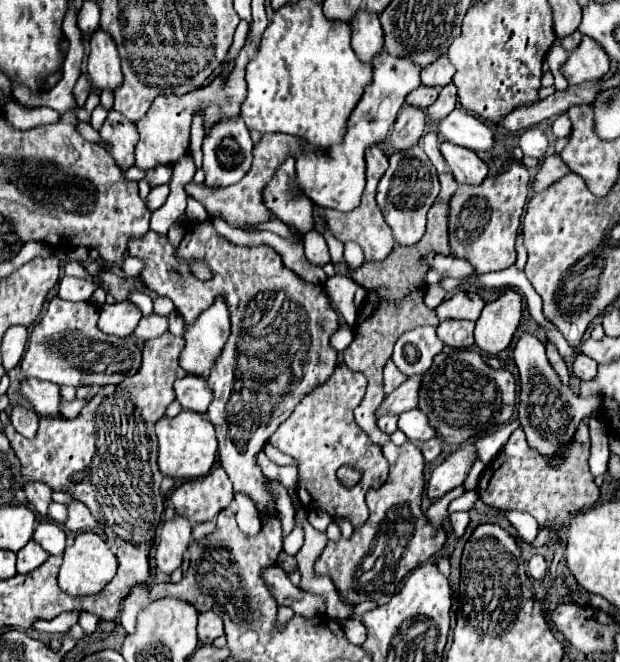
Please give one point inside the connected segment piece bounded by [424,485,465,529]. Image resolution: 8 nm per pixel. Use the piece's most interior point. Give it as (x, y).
(436, 512)

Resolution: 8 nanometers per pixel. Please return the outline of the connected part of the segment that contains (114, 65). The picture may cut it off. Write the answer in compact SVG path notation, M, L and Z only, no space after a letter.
M96 31L90 41L90 57L88 57L88 73L92 85L100 91L122 85L122 69L120 57L114 47L114 41L104 31Z

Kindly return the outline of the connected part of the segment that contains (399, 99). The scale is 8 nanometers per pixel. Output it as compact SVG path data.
M382 53L374 59L374 81L364 91L354 115L350 117L350 131L346 133L340 145L328 147L328 157L318 151L314 145L304 145L302 155L296 159L298 187L314 201L314 205L352 211L360 203L360 195L364 191L364 149L370 143L382 143L390 127L394 125L398 111L402 109L404 97L420 85L420 67L410 63L410 59L394 59L392 55Z

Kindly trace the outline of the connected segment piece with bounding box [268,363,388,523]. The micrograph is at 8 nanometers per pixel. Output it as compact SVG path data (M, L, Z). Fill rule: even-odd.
M344 363L338 367L338 371L334 371L334 375L314 393L306 395L306 399L302 399L302 403L292 411L292 415L272 433L272 437L268 439L270 445L274 445L278 451L292 455L294 459L298 459L298 467L300 467L300 477L298 477L298 487L296 487L296 495L298 501L304 509L324 509L332 519L350 519L350 521L364 521L368 519L368 505L366 505L366 493L370 489L378 489L386 477L388 477L388 463L380 451L378 445L370 443L368 435L356 425L354 421L354 409L362 403L366 395L366 377L362 373L350 371ZM348 465L352 469L356 469L360 473L360 481L354 487L342 487L336 479L336 471L338 467Z

